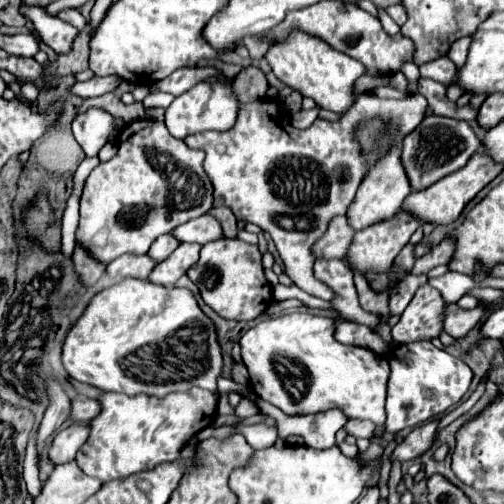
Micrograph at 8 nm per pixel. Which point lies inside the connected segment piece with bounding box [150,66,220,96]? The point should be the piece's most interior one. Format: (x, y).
(178, 82)

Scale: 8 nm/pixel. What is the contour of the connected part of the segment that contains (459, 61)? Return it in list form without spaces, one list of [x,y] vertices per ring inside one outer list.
[[[466,36],[464,38],[460,38],[456,40],[456,42],[454,42],[454,44],[452,44],[452,46],[450,47],[450,50],[447,56],[449,59],[453,61],[453,63],[455,63],[457,72],[454,75],[449,85],[454,85],[456,83],[458,70],[464,65],[467,59],[467,54],[468,54],[471,42],[472,42],[472,37]]]

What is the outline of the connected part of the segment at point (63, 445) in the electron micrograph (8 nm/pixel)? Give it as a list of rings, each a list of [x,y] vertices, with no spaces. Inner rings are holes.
[[[72,424],[72,426],[60,430],[52,440],[52,446],[48,450],[48,458],[54,464],[72,462],[76,458],[76,452],[88,440],[88,436],[90,436],[88,430],[90,430],[88,424]]]

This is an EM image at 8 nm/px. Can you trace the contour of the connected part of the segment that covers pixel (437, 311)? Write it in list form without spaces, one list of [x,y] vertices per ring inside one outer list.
[[[428,282],[422,284],[402,313],[400,322],[392,327],[392,340],[396,344],[408,344],[438,338],[444,328],[444,308],[446,302],[440,292]]]

